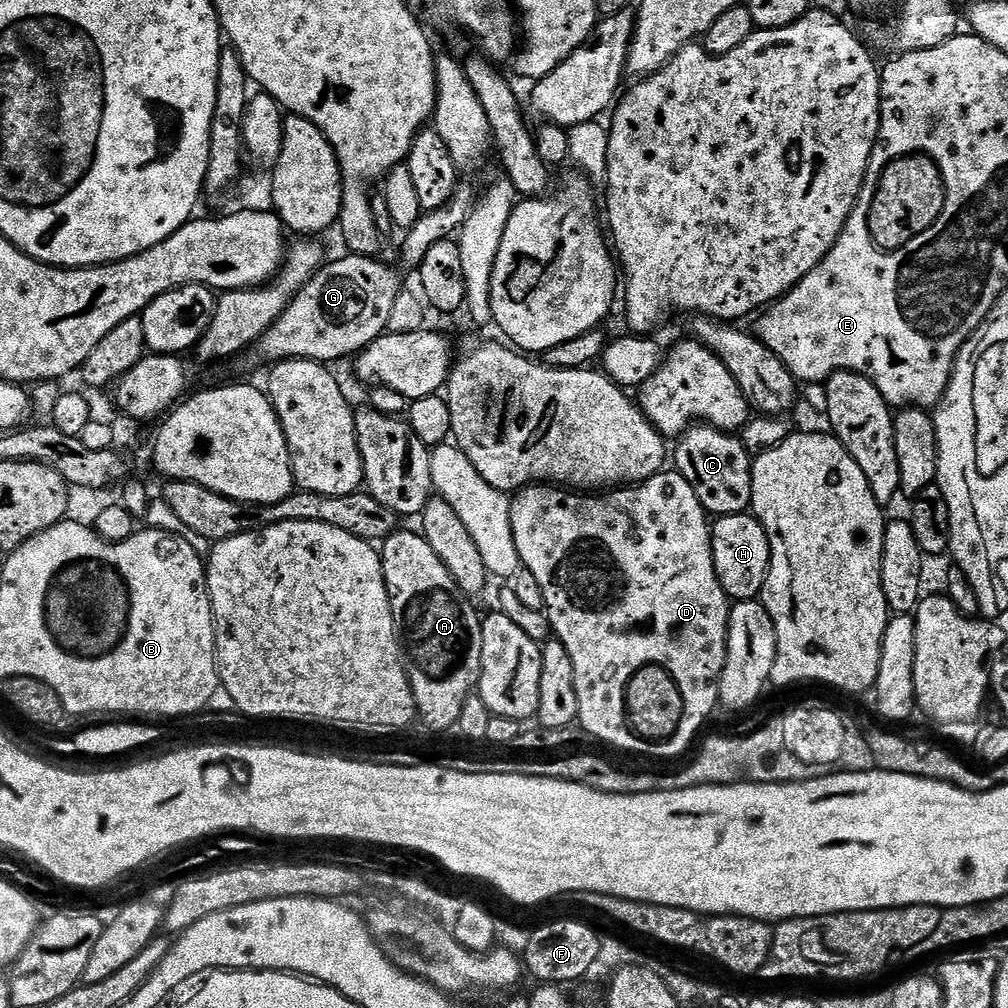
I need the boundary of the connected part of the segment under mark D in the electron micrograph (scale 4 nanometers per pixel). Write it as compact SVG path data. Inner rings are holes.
M661 470L661 471L659 471L659 472L657 472L657 473L656 473L656 475L654 475L654 476L652 476L652 477L650 477L650 478L649 478L649 480L643 480L643 481L642 481L642 483L640 483L640 484L634 484L634 485L631 485L631 486L621 486L621 487L619 487L619 488L617 488L617 489L615 489L615 490L608 490L608 491L605 491L605 492L604 492L604 493L603 493L603 494L573 494L573 493L572 493L572 492L571 492L571 491L568 491L568 490L565 490L565 489L564 489L564 488L563 488L563 487L560 487L560 486L529 486L529 487L527 487L527 488L521 488L521 489L520 489L520 491L519 491L519 492L517 492L517 493L515 493L515 495L513 495L513 496L512 496L512 497L511 497L511 502L512 502L512 509L511 509L511 510L510 510L510 522L511 522L511 523L512 523L512 529L513 529L513 530L514 530L514 546L518 546L518 554L519 554L519 555L520 555L520 563L521 563L521 565L523 565L523 567L525 567L525 568L528 568L528 569L529 569L529 570L530 570L530 574L534 574L534 579L535 579L535 580L537 580L537 582L538 582L538 586L542 586L542 598L543 598L543 599L544 599L544 611L545 611L545 612L547 612L547 613L548 613L548 620L549 620L549 622L550 622L550 623L551 623L551 624L552 624L552 630L553 630L553 633L554 633L554 636L555 636L555 639L557 639L557 640L560 640L560 641L561 641L561 642L562 642L562 646L566 646L566 654L570 654L570 663L572 663L572 665L574 665L574 691L576 691L576 693L577 693L577 694L578 694L578 724L579 724L579 727L581 727L581 726L582 726L582 727L584 727L584 728L585 728L585 730L586 730L586 731L588 731L588 732L589 732L589 734L590 734L590 735L592 735L592 736L593 736L593 738L594 738L594 739L596 739L596 740L601 740L601 742L602 742L602 743L604 743L604 744L613 744L613 746L614 746L614 747L616 747L616 748L621 748L621 750L622 750L622 751L624 751L624 752L637 752L637 754L638 754L638 755L640 755L640 756L680 756L680 755L682 755L682 754L683 754L683 752L684 752L684 751L686 751L686 750L687 750L687 748L688 748L688 747L690 747L690 746L691 746L691 744L692 744L692 739L694 739L694 738L695 738L695 736L696 736L696 735L698 735L698 734L699 734L699 732L700 732L700 727L702 727L702 726L703 726L703 724L704 724L704 719L706 719L706 718L707 718L707 716L708 716L708 715L710 715L710 714L711 714L711 712L712 712L712 711L714 711L714 710L715 710L715 711L717 711L717 708L718 708L718 697L719 697L719 694L720 694L720 679L721 679L721 678L722 678L722 670L723 670L723 669L724 669L724 663L725 663L725 662L726 662L726 650L727 650L727 649L728 649L728 613L729 613L729 611L730 611L730 601L729 601L729 599L728 599L728 596L727 596L727 595L726 595L726 594L725 594L725 593L724 593L724 591L723 591L723 590L722 590L722 586L721 586L721 585L720 585L720 583L719 583L719 582L718 582L718 574L717 574L717 573L716 573L716 571L715 571L715 570L714 570L714 558L713 558L713 557L712 557L712 530L711 530L711 527L710 527L710 516L709 516L709 513L707 513L707 512L705 512L705 511L704 511L704 507L703 507L703 506L702 506L702 502L698 502L698 494L694 494L694 486L690 486L690 482L686 482L686 478L682 478L682 474L681 474L681 473L680 473L680 472L677 472L677 471L675 471L675 470Z

